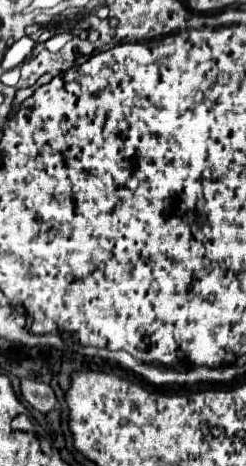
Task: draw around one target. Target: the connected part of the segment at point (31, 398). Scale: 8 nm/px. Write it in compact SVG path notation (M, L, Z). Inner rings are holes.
M22 380L22 396L26 398L26 402L36 408L38 412L50 412L56 408L58 400L54 390L48 384L40 384L34 380Z

